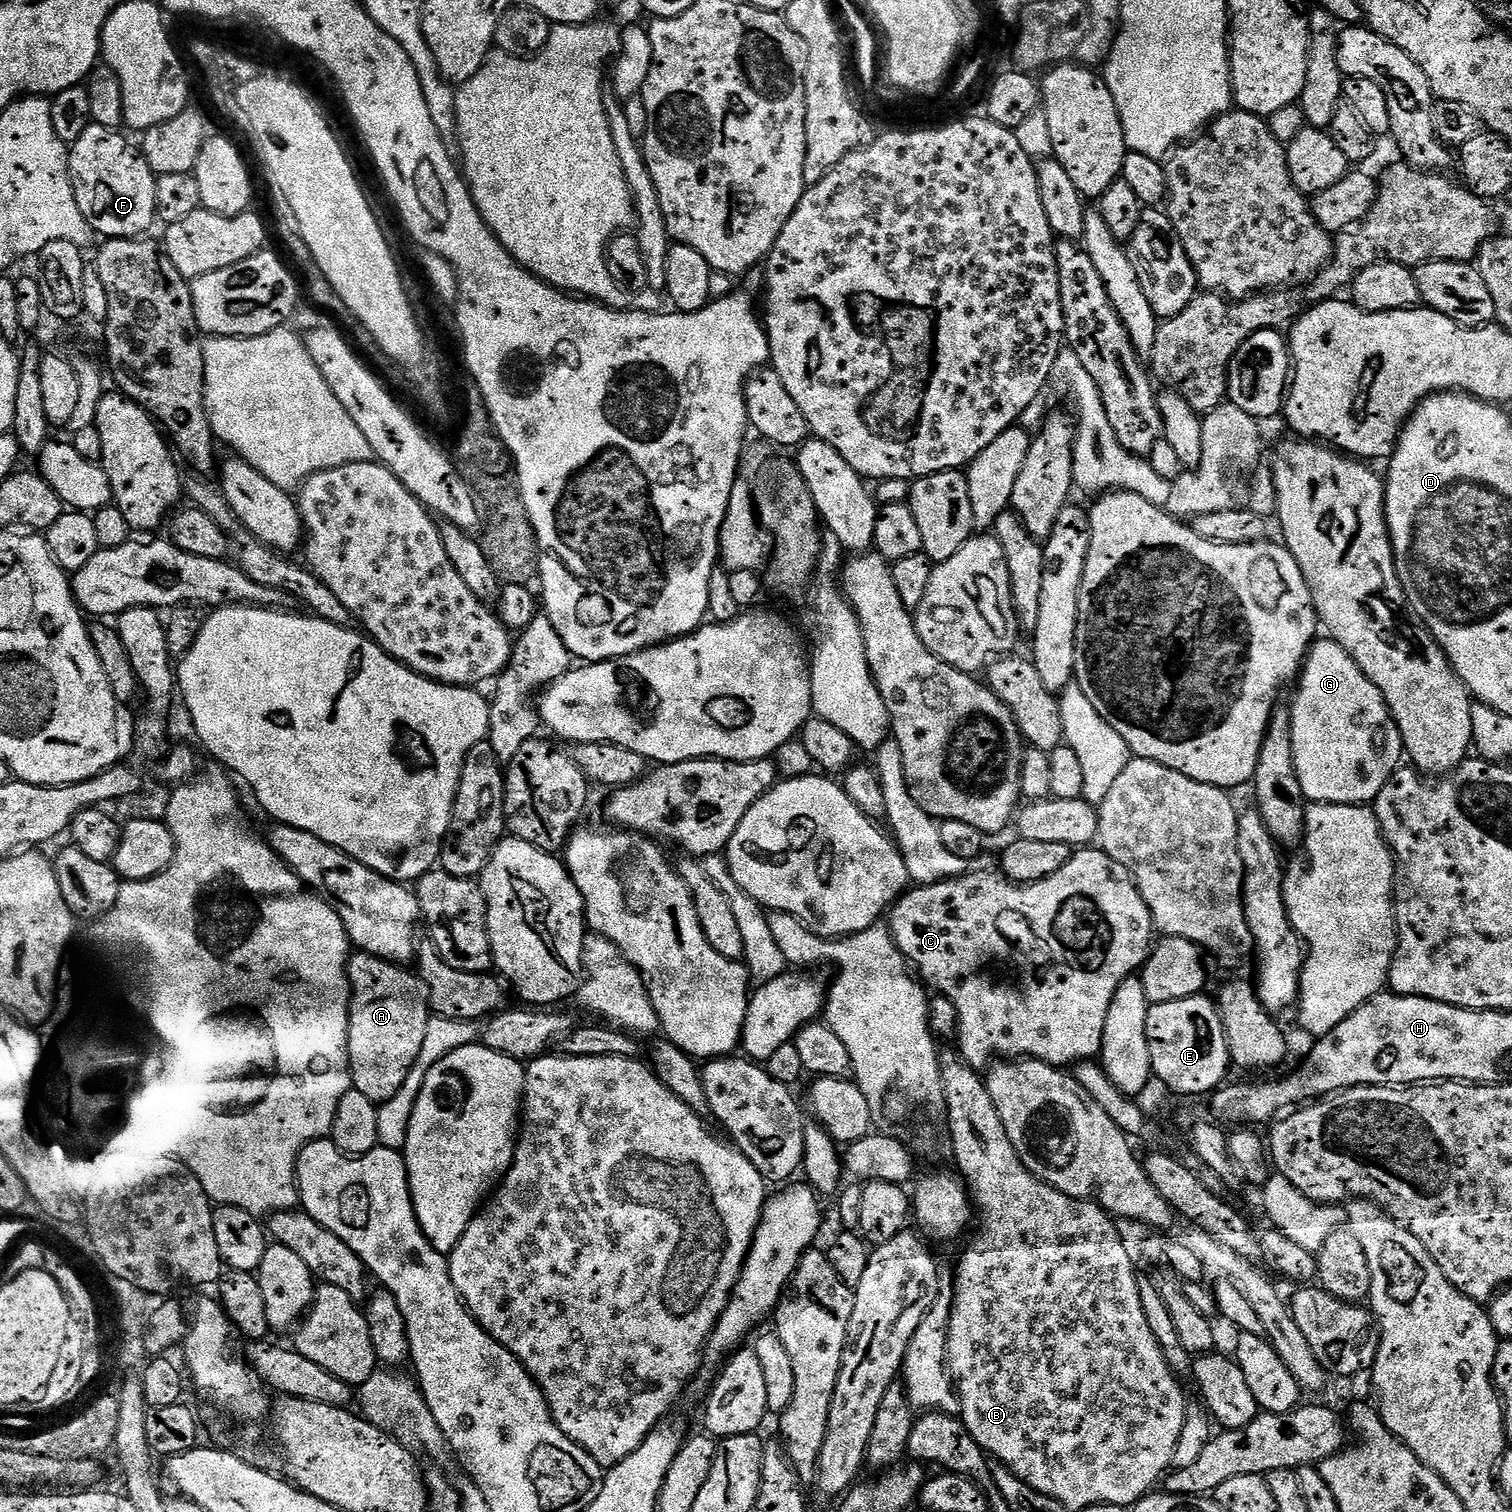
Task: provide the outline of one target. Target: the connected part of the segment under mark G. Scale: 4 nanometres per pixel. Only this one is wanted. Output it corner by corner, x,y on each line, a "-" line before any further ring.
1331,638
1313,643
1302,665
1299,684
1296,701
1290,704
1292,753
1305,801
1371,805
1406,756
1402,734
1398,734
1378,686

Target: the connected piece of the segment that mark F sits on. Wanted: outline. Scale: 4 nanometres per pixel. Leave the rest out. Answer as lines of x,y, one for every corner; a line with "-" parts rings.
88,124
86,130
82,130
80,137
70,145
68,150
68,173
72,179
72,185
74,186
74,198
78,202
78,210
82,210
82,214
86,218
86,222
92,227
93,233
99,234
104,238
140,238
145,235
144,232
151,224
157,223
156,219
156,207
154,206
154,186
156,185
156,175
150,170
150,166
146,162
143,152
135,143
131,144
126,137
123,136
123,131
113,130
102,126
101,124

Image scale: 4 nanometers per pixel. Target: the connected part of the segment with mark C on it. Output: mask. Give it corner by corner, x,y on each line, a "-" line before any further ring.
1088,846
1070,857
1066,866
1062,866
1062,870
1033,884
1016,884
996,870
975,871
965,871
963,876
939,880
937,884
909,887
890,909
890,917
892,916
890,931
898,950
918,973
919,979
929,989
936,988
932,990
950,998
950,1002
954,1002
954,1010
958,1010
958,1034
955,1043
958,1045
960,1056
971,1068
977,1070
987,1069
994,1058
1031,1058
1063,1069
1065,1066
1075,1066
1080,1061
1091,1061
1099,1057
1110,1002
1114,1002
1114,994
1126,977
1143,969
1144,961
1148,959
1150,945
1153,943
1152,936
1154,937
1152,915
1130,870
1114,862
1114,858
1110,858
1104,851

